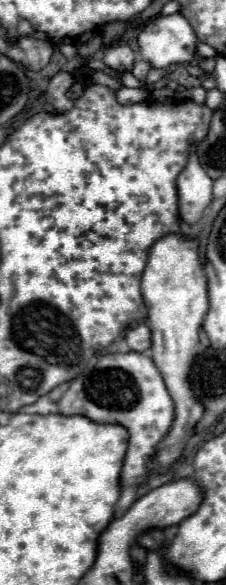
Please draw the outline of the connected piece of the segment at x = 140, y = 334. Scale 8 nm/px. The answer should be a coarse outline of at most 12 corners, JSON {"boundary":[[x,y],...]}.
{"boundary":[[138,324],[126,334],[134,352],[150,348],[148,324]]}

